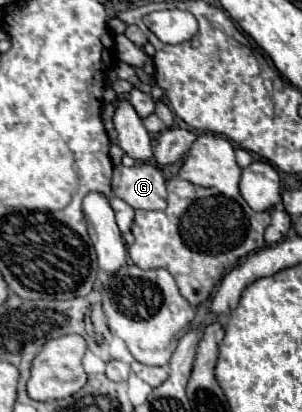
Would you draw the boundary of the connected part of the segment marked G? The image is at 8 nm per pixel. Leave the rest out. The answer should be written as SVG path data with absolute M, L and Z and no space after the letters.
M135 163L133 167L117 165L113 169L113 195L133 209L165 209L167 191L163 169L155 163Z

